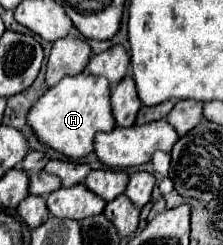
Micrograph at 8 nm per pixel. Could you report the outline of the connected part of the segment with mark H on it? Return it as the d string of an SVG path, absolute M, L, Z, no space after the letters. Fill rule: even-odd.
M86 70L82 74L64 78L60 84L48 88L48 92L32 104L32 110L28 110L28 126L42 144L70 160L78 160L90 154L94 150L94 134L110 132L114 128L108 80L92 76Z

